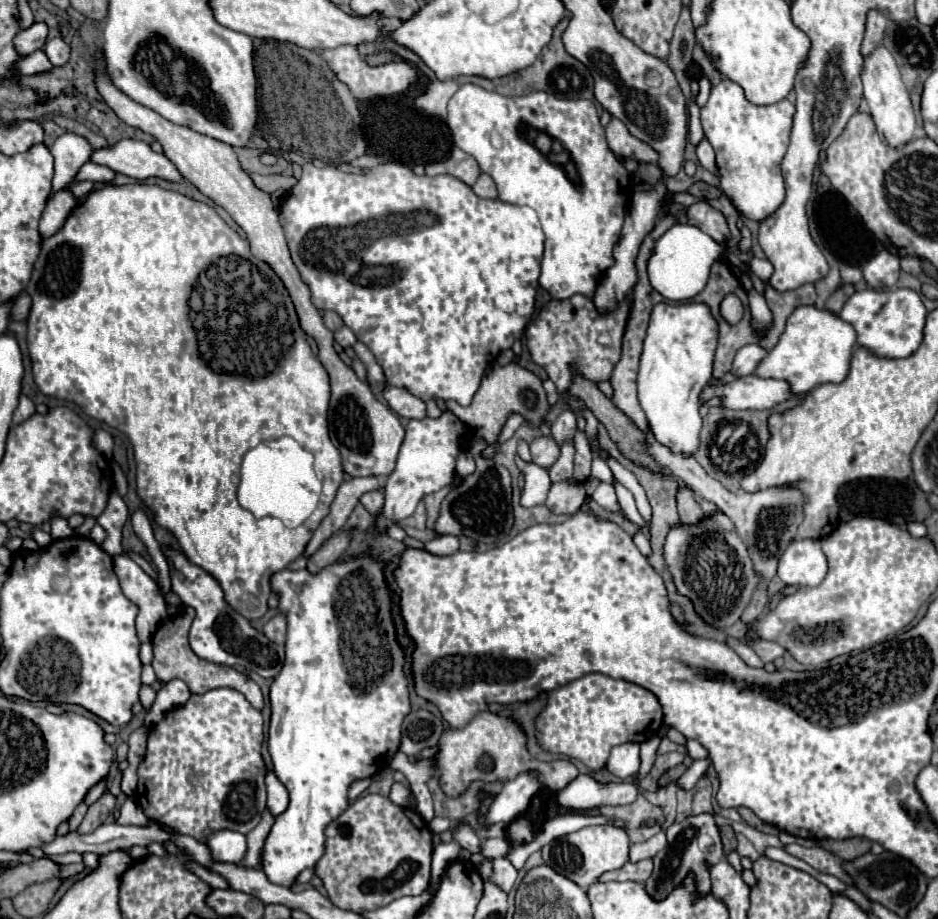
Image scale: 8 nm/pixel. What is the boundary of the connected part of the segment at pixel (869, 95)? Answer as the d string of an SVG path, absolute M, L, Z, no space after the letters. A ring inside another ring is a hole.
M877 46L869 56L865 56L861 80L863 80L863 88L865 88L865 100L869 104L873 122L875 122L877 132L881 134L881 138L891 148L903 146L909 140L913 140L917 122L915 122L915 114L913 114L913 108L911 108L909 92L907 92L907 88L901 80L901 72L899 72L899 66L897 66L895 58L891 56L891 52L885 46Z

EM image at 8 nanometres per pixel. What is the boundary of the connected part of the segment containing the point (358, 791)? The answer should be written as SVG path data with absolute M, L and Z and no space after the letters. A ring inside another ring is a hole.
M365 778L355 781L348 790L348 800L353 801L360 796L372 783L372 778Z

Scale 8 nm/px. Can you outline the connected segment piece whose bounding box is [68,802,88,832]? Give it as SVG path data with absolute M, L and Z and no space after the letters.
M84 802L81 803L82 805L77 806L72 814L71 818L69 819L69 832L76 830L78 826L81 824L87 810L88 806L85 805Z

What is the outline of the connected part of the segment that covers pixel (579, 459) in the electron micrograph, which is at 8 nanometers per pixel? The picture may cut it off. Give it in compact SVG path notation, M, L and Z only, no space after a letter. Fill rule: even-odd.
M577 430L573 436L577 454L575 454L575 472L573 478L575 480L585 480L591 476L591 448L587 442L587 434L583 430Z

